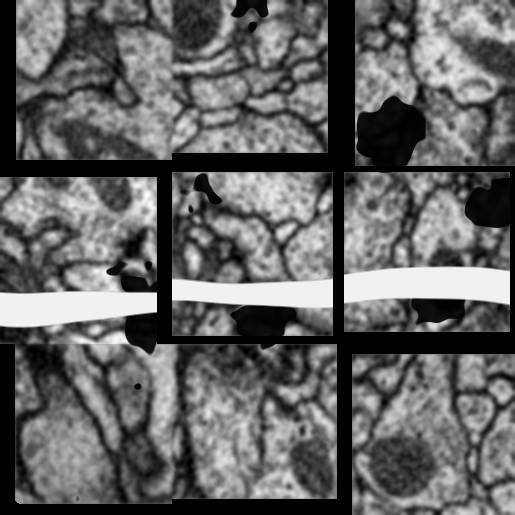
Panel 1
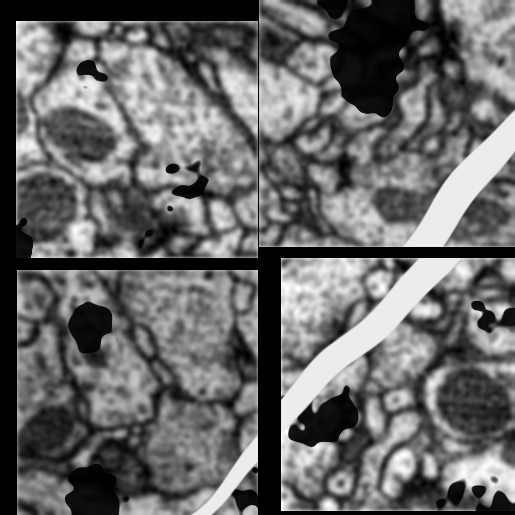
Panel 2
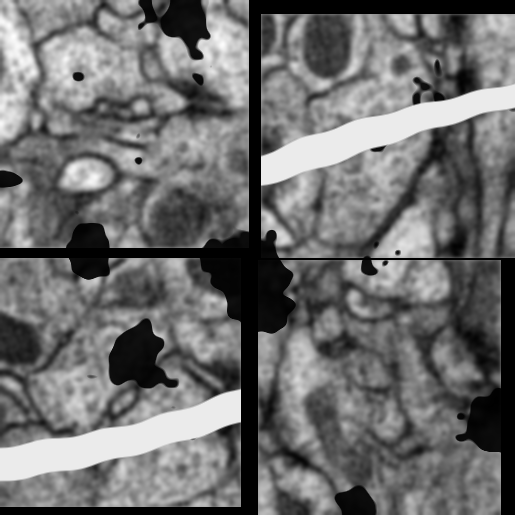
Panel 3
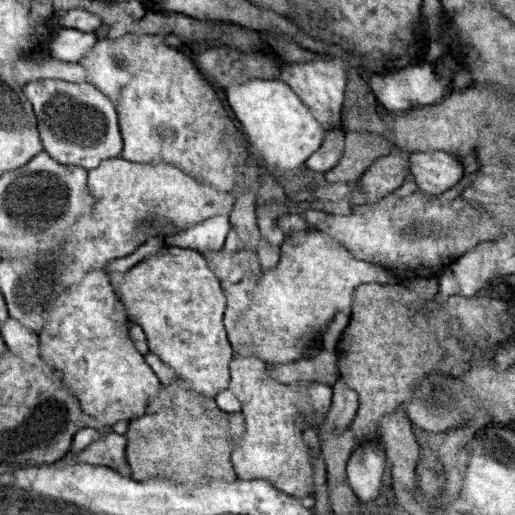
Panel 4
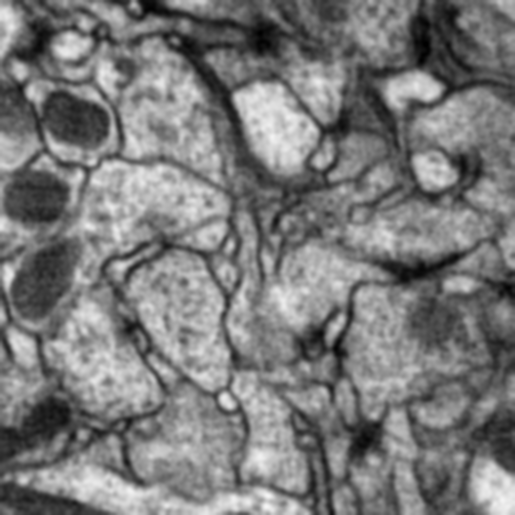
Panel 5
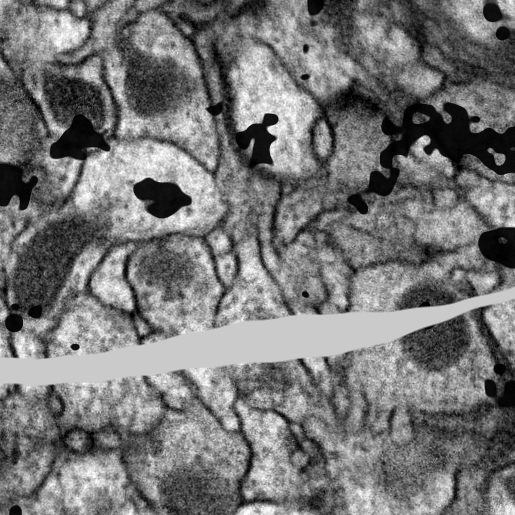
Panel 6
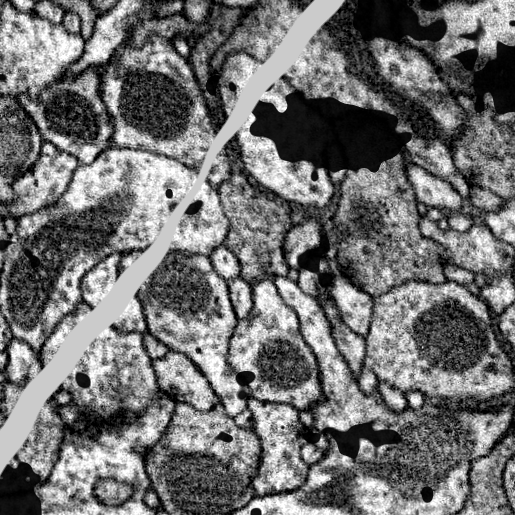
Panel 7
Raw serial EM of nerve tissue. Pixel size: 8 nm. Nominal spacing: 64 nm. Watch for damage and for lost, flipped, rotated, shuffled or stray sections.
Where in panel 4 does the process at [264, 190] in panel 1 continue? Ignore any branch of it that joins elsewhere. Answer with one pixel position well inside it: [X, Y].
[292, 305]

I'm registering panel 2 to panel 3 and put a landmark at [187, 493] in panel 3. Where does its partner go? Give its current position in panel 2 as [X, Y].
[225, 307]

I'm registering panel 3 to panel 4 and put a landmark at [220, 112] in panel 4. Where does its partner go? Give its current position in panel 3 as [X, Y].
[390, 205]

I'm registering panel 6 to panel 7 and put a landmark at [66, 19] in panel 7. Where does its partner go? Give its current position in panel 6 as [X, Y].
[70, 5]

